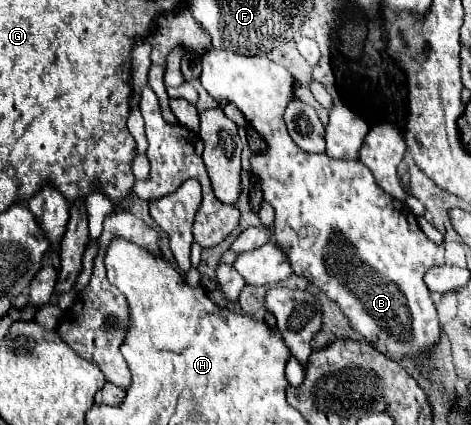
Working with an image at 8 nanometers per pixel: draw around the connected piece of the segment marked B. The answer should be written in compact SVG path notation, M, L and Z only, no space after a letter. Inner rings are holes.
M209 49L201 55L201 85L217 101L227 99L237 105L245 119L265 139L267 151L251 155L251 173L259 179L263 199L275 209L275 239L287 251L289 263L297 275L305 275L317 285L329 299L337 301L341 311L349 317L353 329L357 329L367 341L383 345L389 355L429 355L431 347L439 341L437 311L431 301L429 289L423 281L425 271L445 263L443 245L427 239L421 231L413 211L385 193L373 179L373 173L353 159L333 159L327 153L307 153L295 145L289 137L283 111L295 97L295 79L279 63L263 55L239 55L229 49Z

